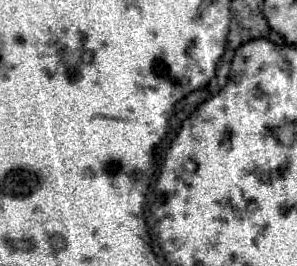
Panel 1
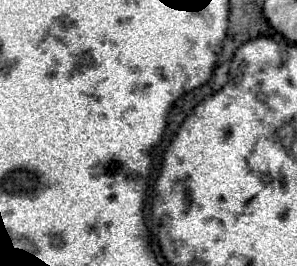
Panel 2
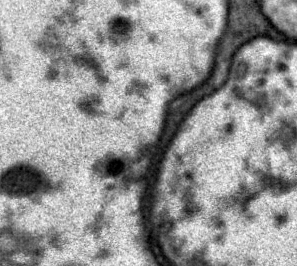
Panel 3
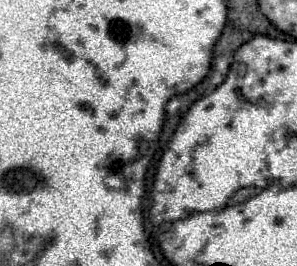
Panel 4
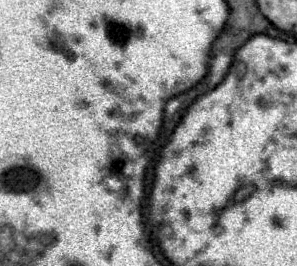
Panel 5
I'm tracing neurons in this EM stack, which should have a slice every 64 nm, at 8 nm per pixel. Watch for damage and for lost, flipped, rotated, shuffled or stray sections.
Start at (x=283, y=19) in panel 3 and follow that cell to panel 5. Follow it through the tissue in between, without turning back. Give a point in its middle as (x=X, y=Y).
(x=277, y=2)

